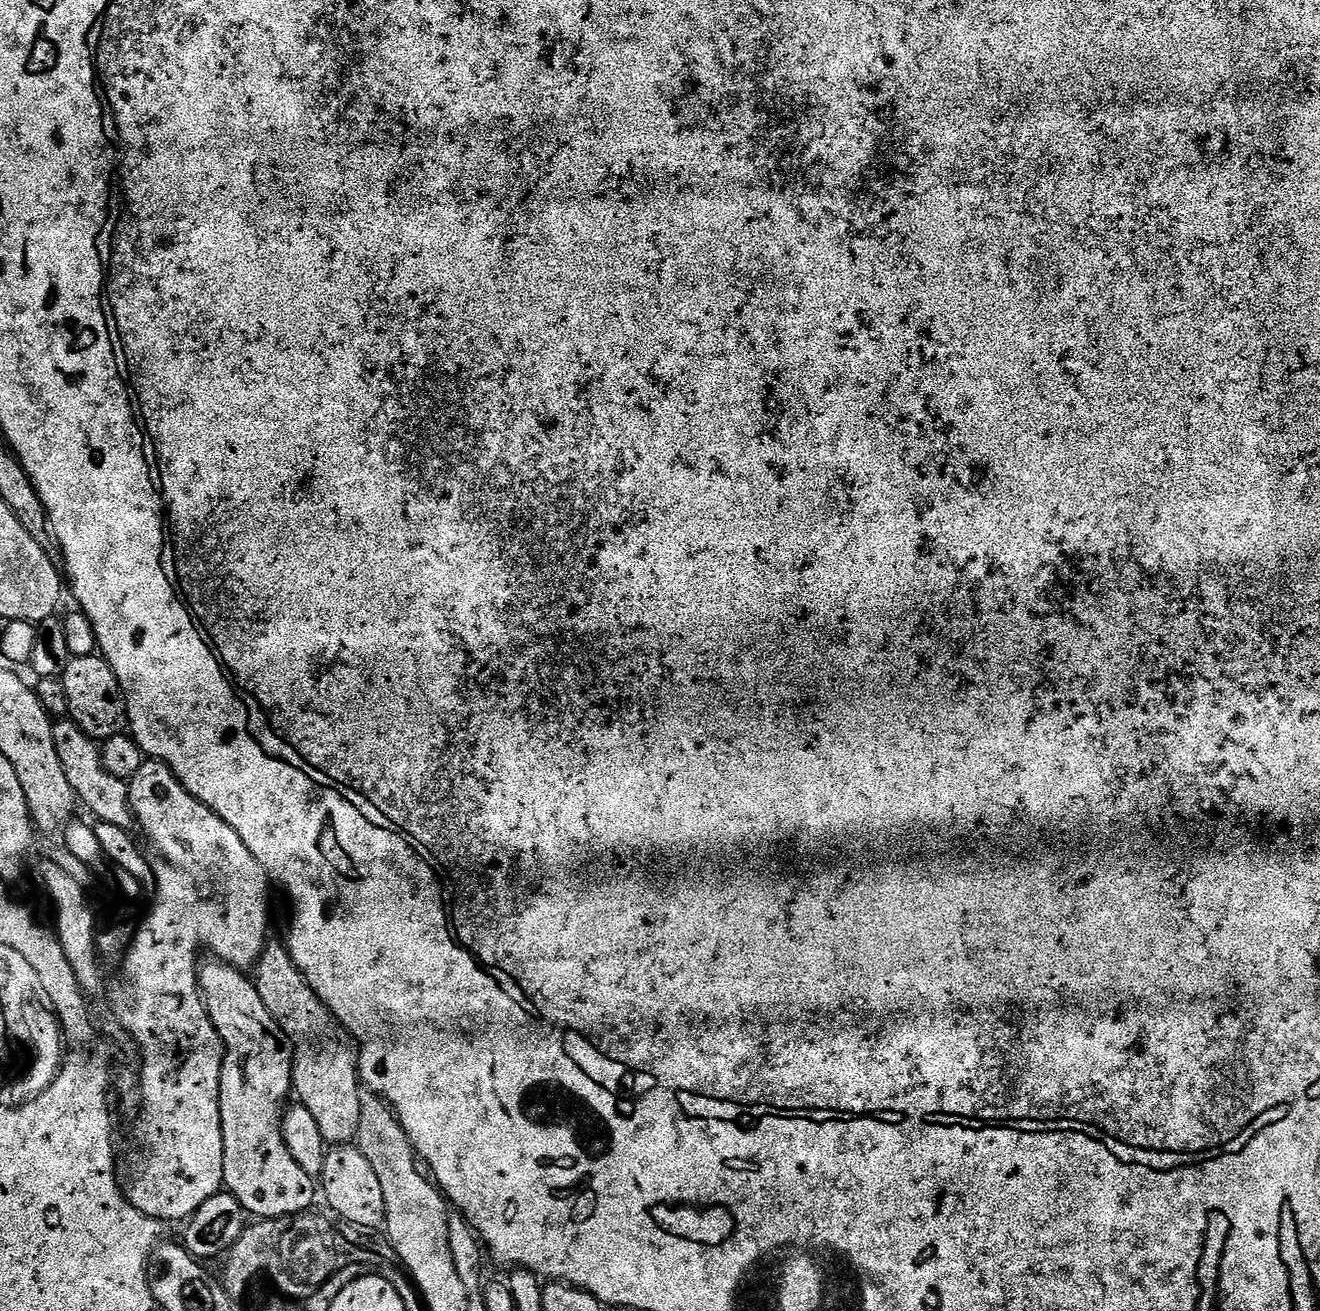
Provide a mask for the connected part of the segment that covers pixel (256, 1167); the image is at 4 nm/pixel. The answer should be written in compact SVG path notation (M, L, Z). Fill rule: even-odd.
M208 958L208 960L199 965L198 975L200 977L200 996L204 1000L204 1005L208 1011L210 1022L214 1026L214 1030L220 1036L220 1041L224 1043L224 1065L222 1066L222 1082L220 1083L220 1113L222 1114L222 1142L224 1143L224 1188L231 1192L234 1198L238 1198L238 1202L244 1207L245 1213L252 1218L263 1218L266 1220L277 1220L279 1216L297 1216L299 1212L309 1211L313 1207L312 1204L318 1200L318 1184L313 1177L306 1174L306 1170L302 1170L302 1166L298 1166L298 1162L294 1158L294 1154L290 1154L288 1143L284 1137L284 1114L290 1107L288 1095L291 1097L294 1092L292 1083L292 1067L296 1061L296 1051L292 1049L290 1038L282 1030L282 1026L278 1026L278 1022L274 1022L274 1018L270 1014L270 1010L266 1010L266 1002L262 1002L262 994L258 994L255 983L251 979L248 980L241 969L235 968L232 964L226 963L219 958Z

